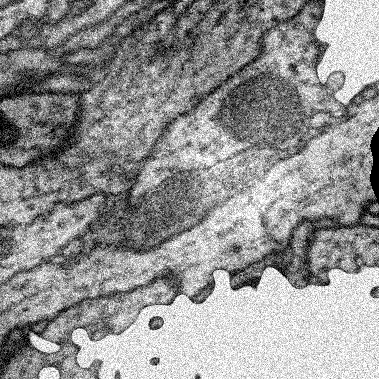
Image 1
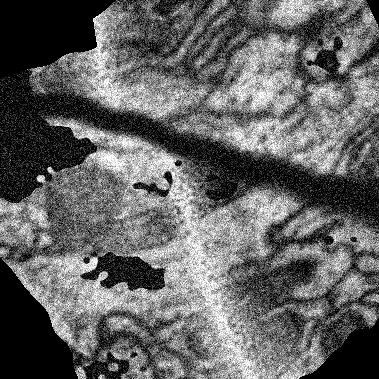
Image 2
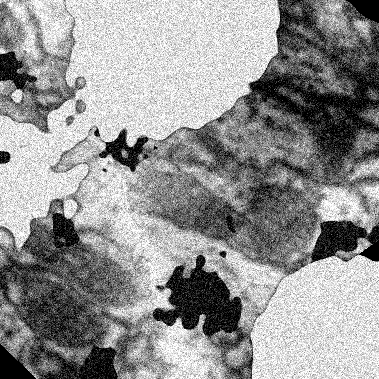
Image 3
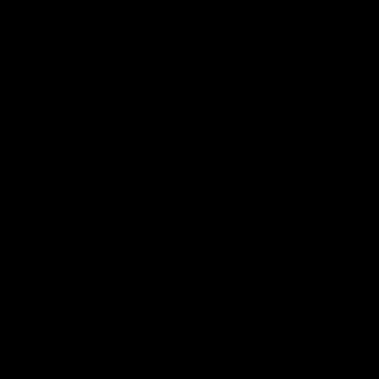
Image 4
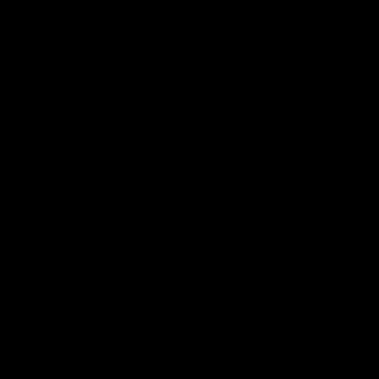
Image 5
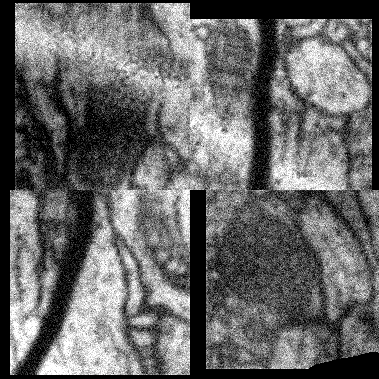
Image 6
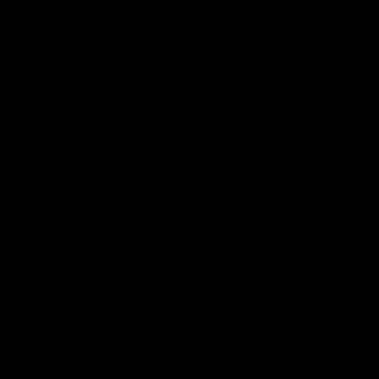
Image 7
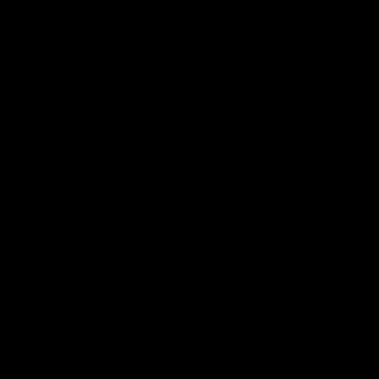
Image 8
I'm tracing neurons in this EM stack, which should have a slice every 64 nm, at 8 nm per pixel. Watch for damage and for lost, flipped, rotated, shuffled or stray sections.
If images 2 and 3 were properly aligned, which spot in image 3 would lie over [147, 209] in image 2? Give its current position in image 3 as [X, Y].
[224, 204]

